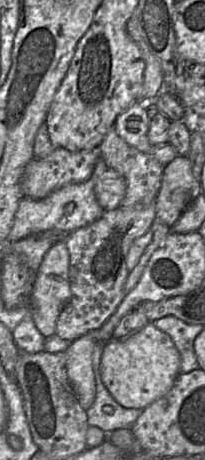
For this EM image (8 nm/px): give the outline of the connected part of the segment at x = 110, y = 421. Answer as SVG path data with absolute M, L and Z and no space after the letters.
M93 351L92 366L96 382L96 395L93 405L86 410L89 426L98 427L107 434L118 429L131 429L142 410L124 408L106 389L100 372L100 353Z

